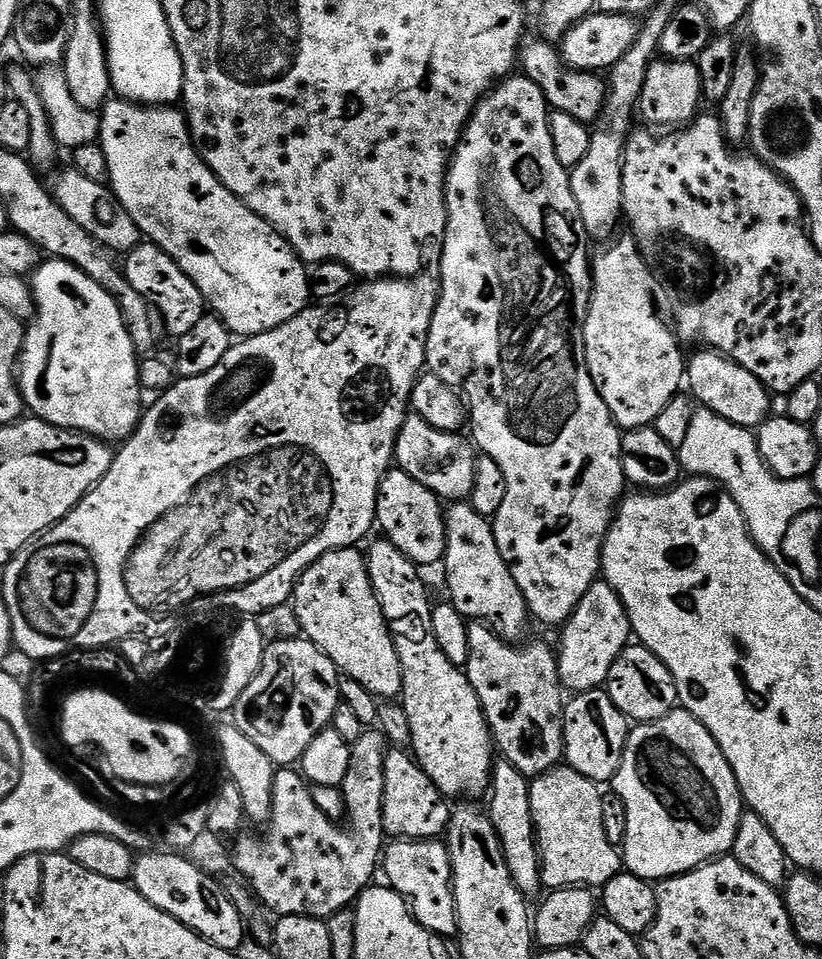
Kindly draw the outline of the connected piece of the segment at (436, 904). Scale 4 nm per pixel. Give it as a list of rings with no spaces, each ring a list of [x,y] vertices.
[[[393,839],[382,853],[382,872],[388,875],[387,883],[405,900],[416,921],[433,937],[457,935],[456,903],[452,893],[452,867],[448,848],[439,839]]]

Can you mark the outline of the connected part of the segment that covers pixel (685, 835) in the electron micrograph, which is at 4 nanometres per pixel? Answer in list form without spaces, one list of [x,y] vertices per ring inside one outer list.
[[[673,710],[662,718],[651,720],[649,724],[637,723],[629,731],[628,741],[624,747],[624,753],[620,759],[620,765],[616,767],[616,777],[610,782],[611,787],[616,787],[616,796],[624,803],[624,848],[622,844],[622,864],[629,872],[633,872],[638,878],[649,882],[669,880],[671,876],[683,876],[691,868],[698,868],[701,864],[707,864],[709,860],[723,857],[731,853],[732,843],[738,832],[738,822],[746,811],[744,797],[740,795],[740,787],[734,778],[734,770],[730,770],[730,762],[726,762],[726,754],[714,742],[710,730],[698,722],[689,712]]]

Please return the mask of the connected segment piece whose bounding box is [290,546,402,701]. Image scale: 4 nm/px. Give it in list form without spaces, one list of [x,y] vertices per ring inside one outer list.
[[[359,547],[322,554],[322,558],[300,574],[290,603],[298,614],[301,633],[318,645],[343,675],[362,682],[362,686],[381,701],[396,700],[401,695],[398,650],[372,589],[365,553]]]

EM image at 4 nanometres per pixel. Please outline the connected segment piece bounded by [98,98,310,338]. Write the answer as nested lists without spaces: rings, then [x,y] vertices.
[[[112,98],[105,103],[102,111],[99,113],[99,117],[100,138],[98,143],[102,146],[102,150],[106,154],[108,184],[112,189],[112,193],[116,195],[118,202],[130,214],[130,218],[134,218],[134,222],[140,227],[141,233],[143,233],[151,243],[158,245],[166,254],[170,254],[170,258],[174,258],[174,262],[178,262],[178,266],[187,274],[190,278],[190,282],[194,282],[194,286],[198,286],[198,290],[204,296],[205,305],[207,305],[215,315],[220,317],[221,322],[228,327],[229,332],[240,338],[245,336],[257,336],[263,332],[274,330],[286,322],[290,322],[290,318],[294,318],[302,309],[309,307],[308,268],[304,261],[300,259],[300,255],[286,242],[286,238],[282,238],[282,234],[278,234],[278,230],[274,230],[268,225],[263,216],[254,214],[254,210],[250,210],[246,207],[246,205],[205,166],[204,160],[199,152],[197,152],[195,144],[192,143],[192,134],[188,131],[187,119],[179,107],[134,104],[132,101],[123,98]]]

